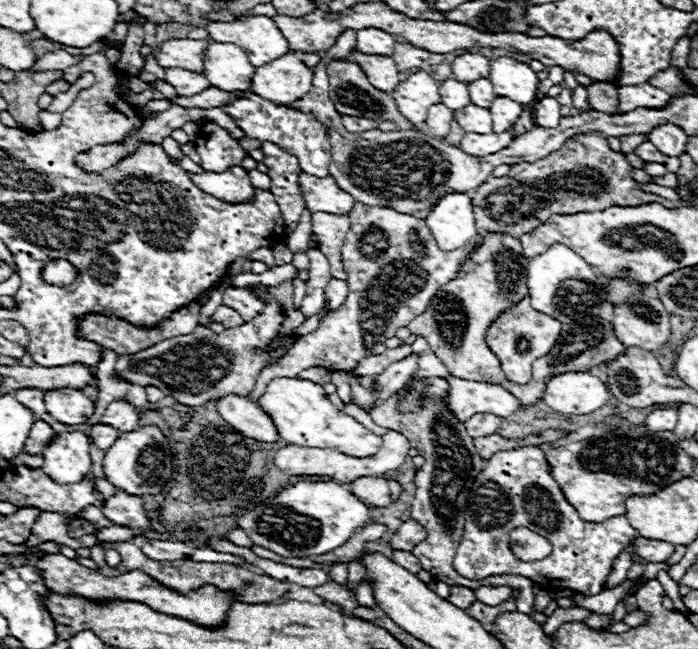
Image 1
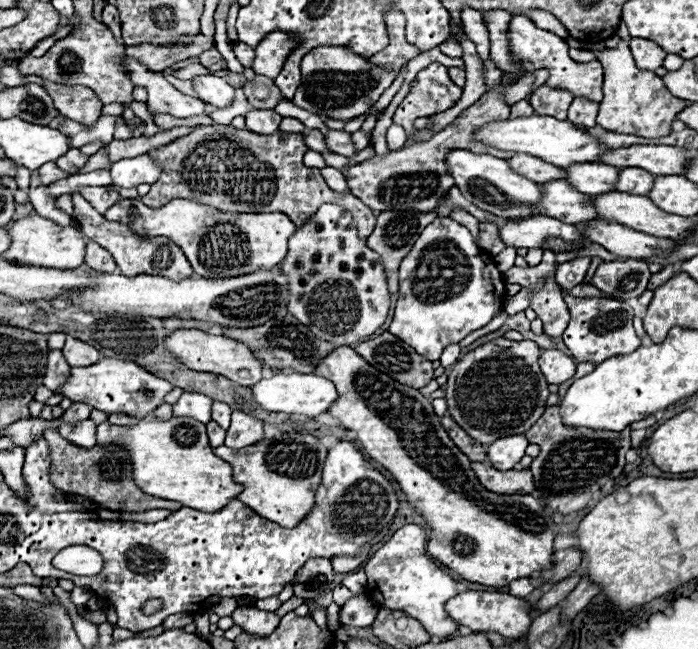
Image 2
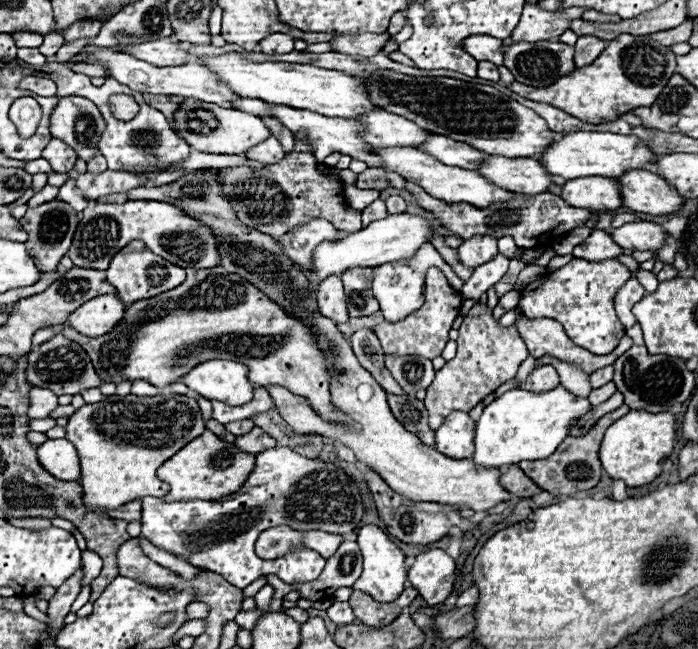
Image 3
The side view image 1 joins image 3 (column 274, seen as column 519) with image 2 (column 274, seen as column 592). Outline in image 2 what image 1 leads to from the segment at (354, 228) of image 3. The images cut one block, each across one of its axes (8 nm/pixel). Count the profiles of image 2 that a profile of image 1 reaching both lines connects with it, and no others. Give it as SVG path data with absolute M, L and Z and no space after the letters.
M200 126L194 128L190 134L150 152L150 158L154 158L162 166L162 174L152 184L150 192L140 200L152 208L160 208L174 198L196 198L198 202L208 202L210 206L216 206L224 212L284 212L296 226L304 226L304 222L312 218L320 204L336 202L352 212L356 226L362 228L362 240L366 240L374 230L376 214L356 196L330 190L318 168L306 168L302 164L306 152L308 148L304 146L300 134L276 132L272 136L258 136L248 130L236 130L232 126Z

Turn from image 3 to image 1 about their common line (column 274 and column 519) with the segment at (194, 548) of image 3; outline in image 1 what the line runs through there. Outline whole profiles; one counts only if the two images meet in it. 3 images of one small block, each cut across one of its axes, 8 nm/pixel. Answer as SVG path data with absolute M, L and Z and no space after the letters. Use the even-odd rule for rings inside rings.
M522 446L494 454L470 488L464 520L464 536L454 558L454 568L460 576L480 580L496 574L520 574L538 584L542 584L542 578L548 578L556 586L576 590L584 596L602 592L614 558L638 534L626 516L610 518L604 524L580 520L552 478L546 454L538 446ZM518 526L546 536L552 544L550 558L540 562L518 560L510 550L510 532Z

